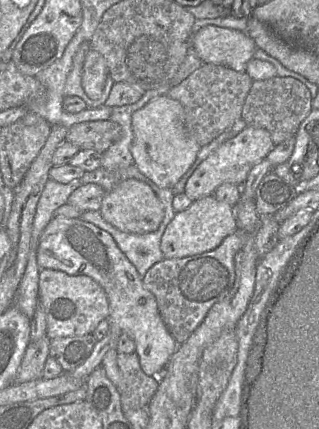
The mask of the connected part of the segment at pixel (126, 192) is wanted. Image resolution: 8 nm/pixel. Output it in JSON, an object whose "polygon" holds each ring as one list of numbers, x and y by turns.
{"polygon":[[126,179,106,192,100,208,103,219,126,233,144,234,156,231,164,218,164,208,152,188,137,179]]}

